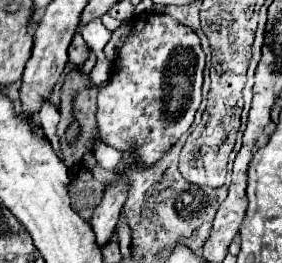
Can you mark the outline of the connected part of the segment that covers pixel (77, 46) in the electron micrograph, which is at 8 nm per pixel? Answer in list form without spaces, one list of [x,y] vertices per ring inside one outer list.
[[[75,33],[75,35],[73,35],[73,41],[71,41],[71,45],[69,45],[69,61],[71,61],[73,65],[81,67],[81,65],[87,61],[87,57],[89,57],[89,47],[87,47],[83,35],[81,35],[81,33]]]

